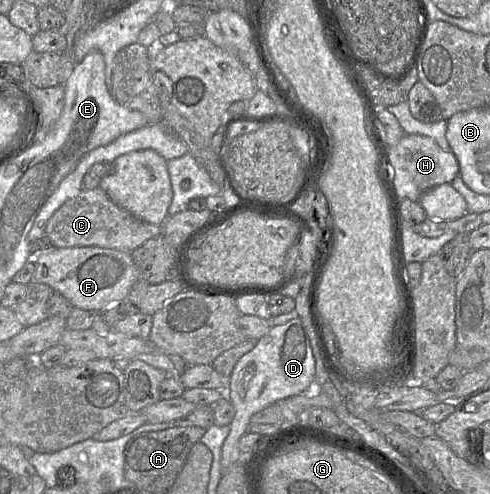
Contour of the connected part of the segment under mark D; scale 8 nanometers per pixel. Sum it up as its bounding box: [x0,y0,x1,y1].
[221,317,314,474]

